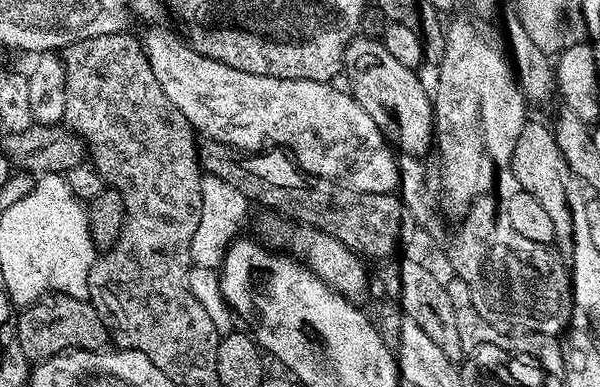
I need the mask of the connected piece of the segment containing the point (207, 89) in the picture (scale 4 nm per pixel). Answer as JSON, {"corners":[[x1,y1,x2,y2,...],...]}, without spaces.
{"corners":[[152,25,144,40,141,40,148,67,153,70,157,84,175,108,185,115,187,121,207,140,229,145,241,152,260,152,280,148,293,157,304,172,324,176,326,180,337,180,348,188,356,188,369,194,394,193,399,187,399,160,386,135,361,110,350,91,334,88,336,85,322,80,294,80,272,78,268,75,250,74,226,66,208,56,195,52,190,45,175,36,174,32]]}

